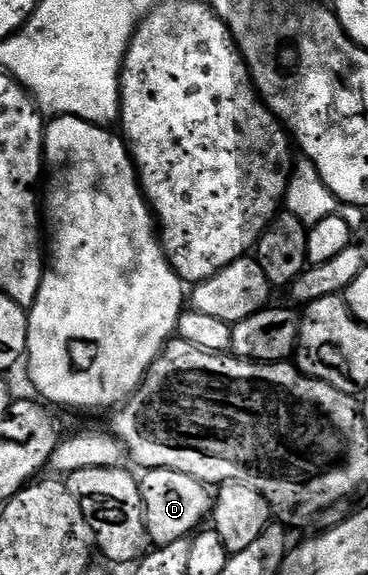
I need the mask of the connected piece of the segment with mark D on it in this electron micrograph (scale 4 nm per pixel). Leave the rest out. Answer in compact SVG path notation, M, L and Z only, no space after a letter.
M148 470L142 475L141 489L143 492L143 515L147 521L147 536L155 546L173 544L173 540L181 540L194 535L208 521L213 510L213 494L204 483L198 482L193 476L185 476L185 472L176 470Z

